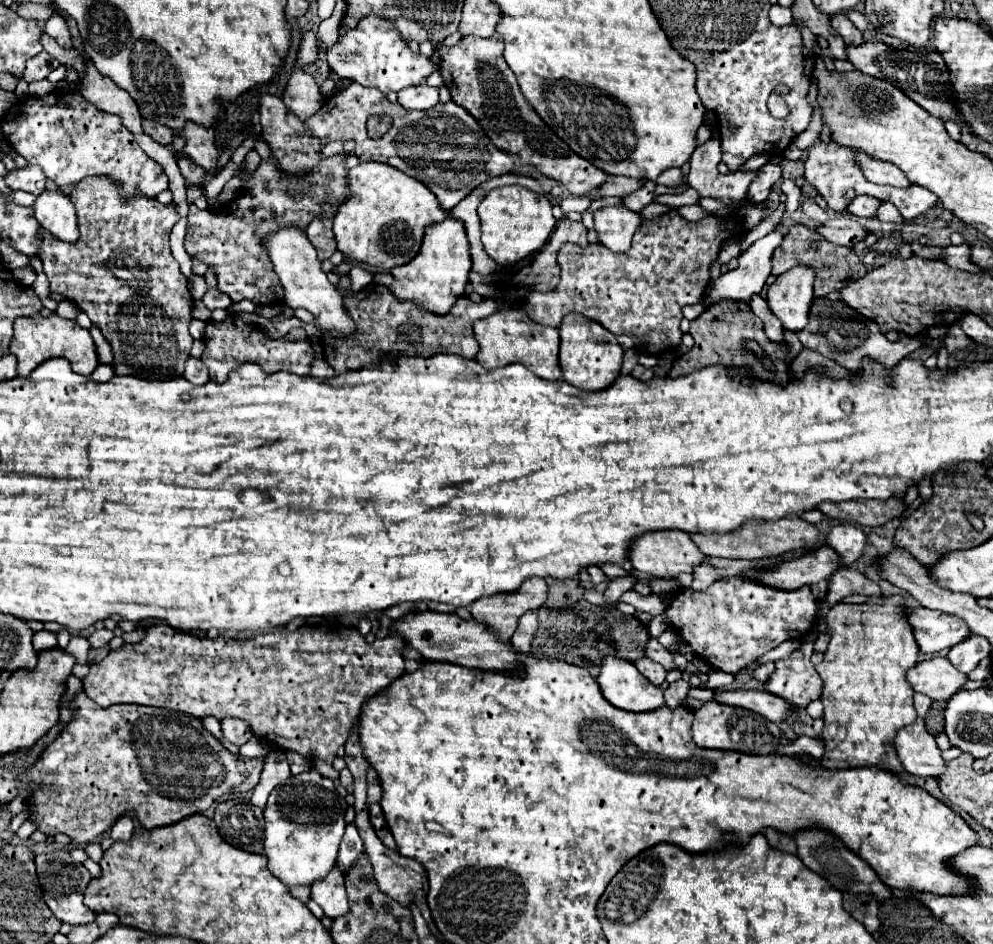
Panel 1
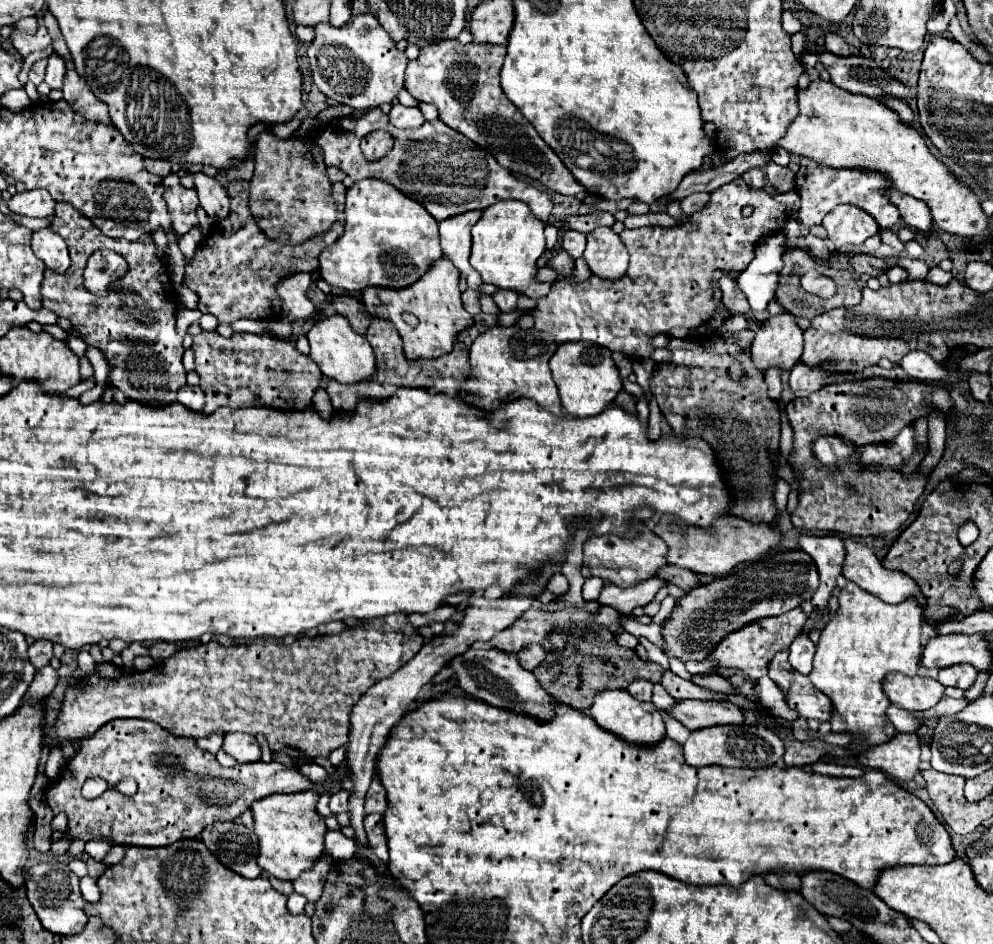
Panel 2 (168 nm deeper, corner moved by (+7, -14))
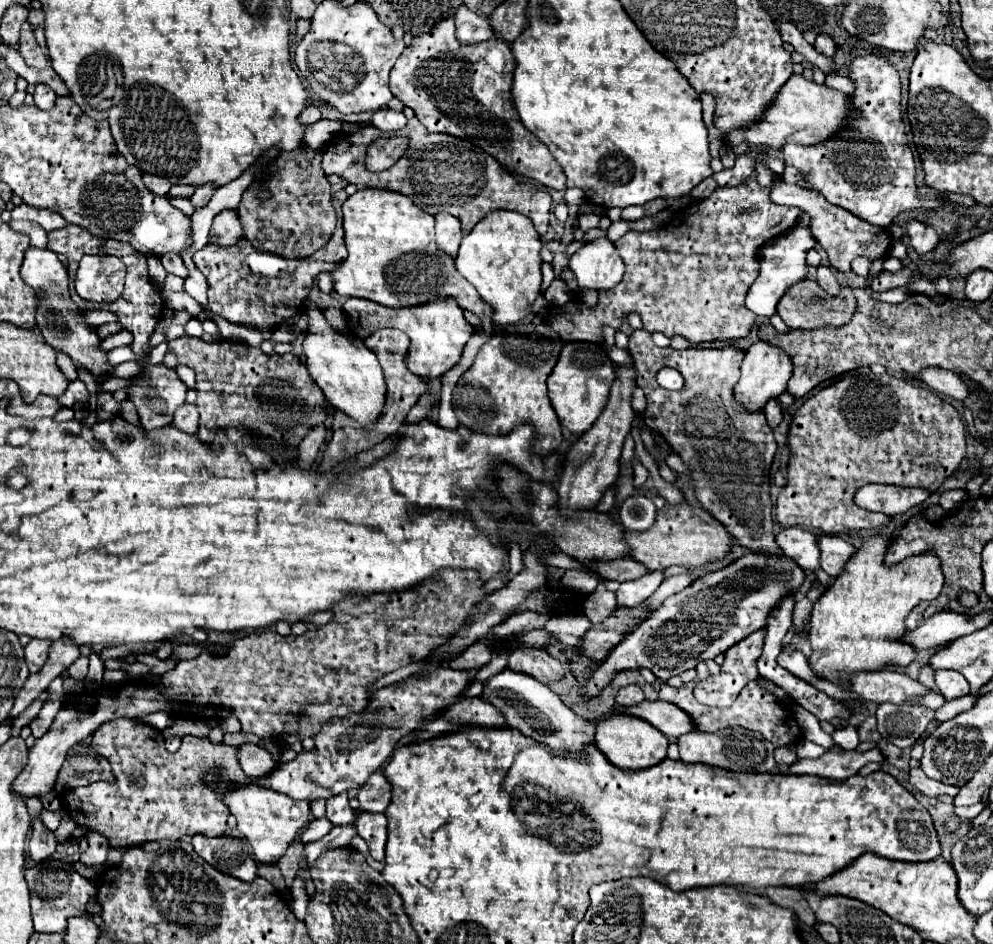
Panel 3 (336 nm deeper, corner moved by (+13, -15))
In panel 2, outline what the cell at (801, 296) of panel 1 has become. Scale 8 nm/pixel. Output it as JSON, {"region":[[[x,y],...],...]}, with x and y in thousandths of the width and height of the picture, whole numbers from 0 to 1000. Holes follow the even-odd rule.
{"region":[[[790,329],[773,336],[769,346],[761,349],[755,372],[765,393],[771,393],[773,389],[796,393],[808,376],[808,363],[810,351],[804,346],[802,336],[798,336],[796,329]]]}

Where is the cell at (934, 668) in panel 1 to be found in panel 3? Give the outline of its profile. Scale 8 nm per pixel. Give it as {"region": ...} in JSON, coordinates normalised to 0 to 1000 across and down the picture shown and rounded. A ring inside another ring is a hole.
{"region":[[[902,710],[864,712],[864,716],[856,716],[856,731],[862,733],[868,742],[878,742],[884,746],[910,746],[918,737],[931,737],[937,733],[914,714]]]}

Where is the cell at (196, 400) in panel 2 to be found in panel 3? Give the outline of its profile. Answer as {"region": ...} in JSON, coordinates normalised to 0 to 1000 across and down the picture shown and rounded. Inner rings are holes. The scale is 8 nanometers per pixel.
{"region":[[[183,428],[177,436],[175,436],[175,445],[173,449],[187,458],[187,460],[197,460],[199,458],[199,434],[195,428]]]}

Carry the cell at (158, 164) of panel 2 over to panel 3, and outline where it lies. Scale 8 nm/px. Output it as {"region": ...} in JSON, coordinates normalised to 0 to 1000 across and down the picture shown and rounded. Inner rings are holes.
{"region":[[[147,184],[147,186],[143,186],[143,191],[145,191],[145,195],[147,195],[147,199],[153,203],[153,206],[157,206],[157,208],[167,208],[169,206],[169,201],[171,201],[171,193],[167,193],[165,189],[159,189],[159,186],[151,186],[151,184]]]}

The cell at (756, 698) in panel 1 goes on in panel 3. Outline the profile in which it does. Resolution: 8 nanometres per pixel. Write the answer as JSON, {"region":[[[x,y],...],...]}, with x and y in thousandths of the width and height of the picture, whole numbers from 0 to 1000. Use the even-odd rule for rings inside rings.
{"region":[[[649,742],[647,746],[640,746],[634,750],[622,750],[620,754],[651,763],[653,767],[663,771],[673,784],[681,784],[683,780],[699,773],[699,767],[695,767],[697,763],[695,763],[695,758],[691,758],[691,754],[687,754],[685,750],[681,750],[675,744],[667,744],[667,742],[661,742],[661,744]]]}

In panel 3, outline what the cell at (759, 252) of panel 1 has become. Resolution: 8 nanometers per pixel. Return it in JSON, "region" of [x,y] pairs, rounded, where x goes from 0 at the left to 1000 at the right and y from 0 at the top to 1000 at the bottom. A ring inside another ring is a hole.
{"region":[[[802,239],[798,244],[792,246],[792,250],[785,250],[777,256],[773,256],[767,263],[767,275],[765,275],[765,290],[761,294],[761,299],[755,303],[753,314],[751,314],[751,324],[767,337],[775,337],[777,333],[781,333],[781,324],[785,320],[785,316],[794,309],[794,305],[798,305],[800,301],[808,299],[814,294],[814,280],[812,280],[812,269],[814,265],[818,265],[822,258],[822,254],[818,252],[814,242]]]}

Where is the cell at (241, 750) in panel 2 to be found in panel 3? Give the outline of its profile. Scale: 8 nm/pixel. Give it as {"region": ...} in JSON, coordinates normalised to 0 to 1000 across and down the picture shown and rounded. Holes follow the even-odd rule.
{"region":[[[256,788],[240,790],[240,805],[248,822],[258,826],[260,822],[268,822],[268,818],[276,818],[276,811],[278,811],[278,805],[274,803],[274,799]]]}

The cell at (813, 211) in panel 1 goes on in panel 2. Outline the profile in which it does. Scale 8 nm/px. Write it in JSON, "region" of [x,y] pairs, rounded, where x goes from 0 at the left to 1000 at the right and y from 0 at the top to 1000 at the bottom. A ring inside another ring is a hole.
{"region":[[[818,247],[812,249],[812,260],[814,260],[816,268],[818,268],[822,274],[830,274],[830,276],[836,274],[836,270],[838,270],[840,266],[844,266],[842,262],[836,262],[832,253],[826,253],[826,251],[818,249]]]}

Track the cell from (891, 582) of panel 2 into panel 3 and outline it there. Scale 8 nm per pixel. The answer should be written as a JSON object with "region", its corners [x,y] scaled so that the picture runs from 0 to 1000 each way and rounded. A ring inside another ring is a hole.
{"region":[[[826,568],[824,581],[826,581],[826,600],[838,612],[848,606],[848,597],[852,597],[854,591],[862,585],[858,576],[854,576],[844,568]]]}

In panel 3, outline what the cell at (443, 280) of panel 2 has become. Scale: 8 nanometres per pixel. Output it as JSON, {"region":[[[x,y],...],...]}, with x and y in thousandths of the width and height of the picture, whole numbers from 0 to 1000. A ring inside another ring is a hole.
{"region":[[[350,316],[346,320],[346,331],[350,333],[350,341],[359,345],[375,345],[375,347],[401,347],[413,358],[413,375],[411,388],[419,398],[425,400],[443,400],[451,394],[465,377],[467,364],[475,356],[477,347],[467,339],[465,328],[457,318],[439,318],[419,326],[387,326],[383,322],[375,322],[373,318]]]}

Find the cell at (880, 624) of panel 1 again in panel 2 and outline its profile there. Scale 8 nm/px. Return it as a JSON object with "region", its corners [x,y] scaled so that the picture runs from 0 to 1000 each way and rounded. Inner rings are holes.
{"region":[[[850,622],[844,630],[844,637],[846,643],[842,651],[826,671],[820,694],[820,709],[814,717],[820,728],[838,743],[838,774],[854,776],[858,781],[854,793],[866,796],[886,787],[894,787],[902,779],[902,770],[892,757],[896,740],[890,736],[888,724],[890,717],[898,711],[908,711],[910,715],[924,713],[928,694],[928,649],[922,637],[894,641],[886,635],[878,635],[878,630],[868,626],[866,622]]]}

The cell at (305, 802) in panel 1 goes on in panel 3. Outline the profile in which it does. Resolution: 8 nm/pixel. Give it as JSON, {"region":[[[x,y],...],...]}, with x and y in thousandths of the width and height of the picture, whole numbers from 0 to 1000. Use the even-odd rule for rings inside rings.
{"region":[[[213,814],[205,818],[203,828],[222,841],[222,847],[230,854],[232,862],[240,869],[240,879],[248,886],[252,892],[256,907],[266,915],[276,915],[280,909],[288,905],[288,900],[296,894],[296,888],[302,883],[302,877],[306,877],[312,871],[312,852],[308,847],[294,847],[288,841],[272,839],[272,835],[260,835],[260,831],[232,831],[224,837],[224,831],[228,831],[226,818],[222,814]]]}

